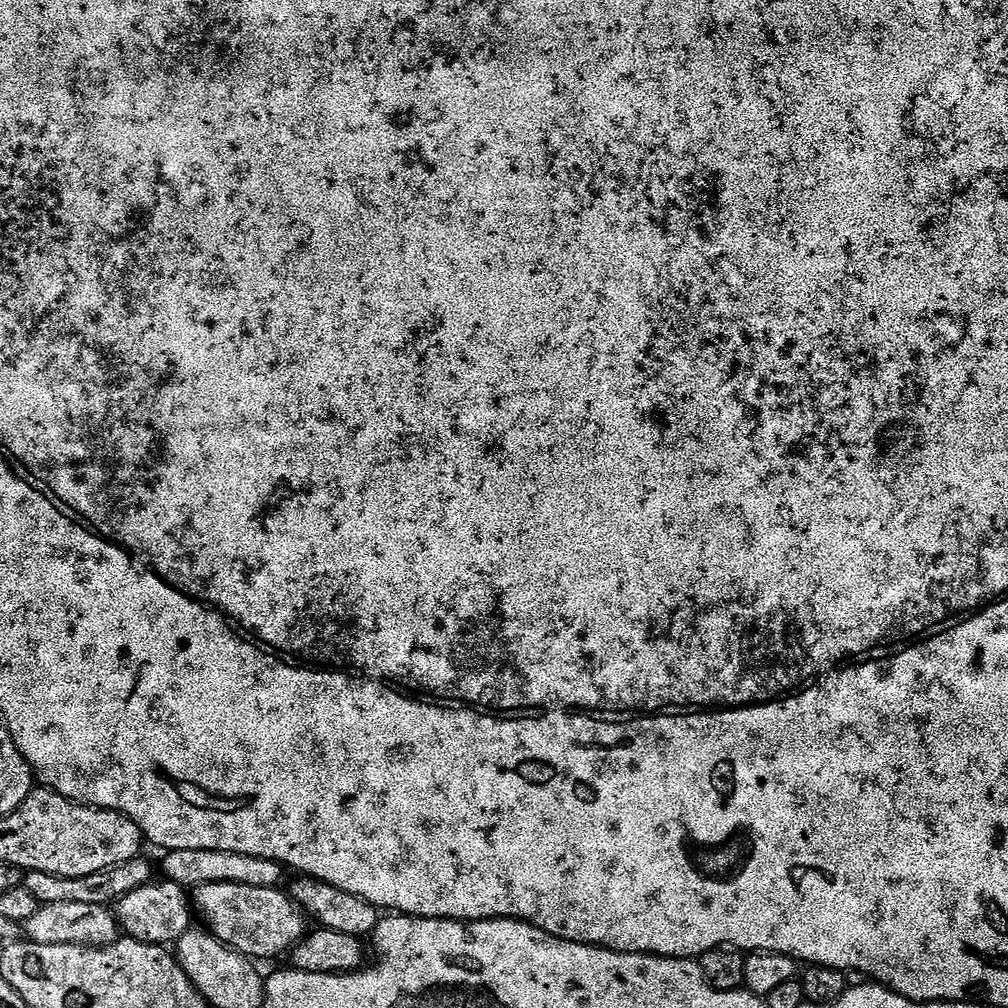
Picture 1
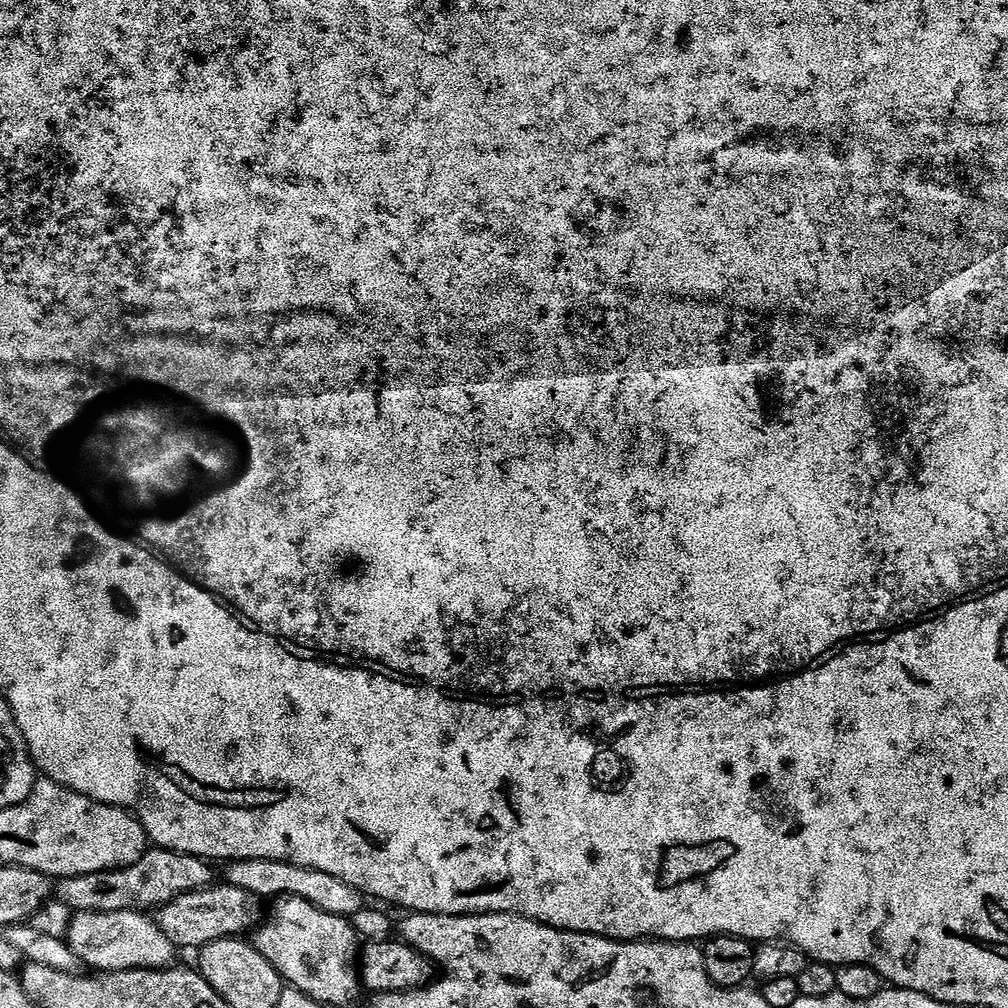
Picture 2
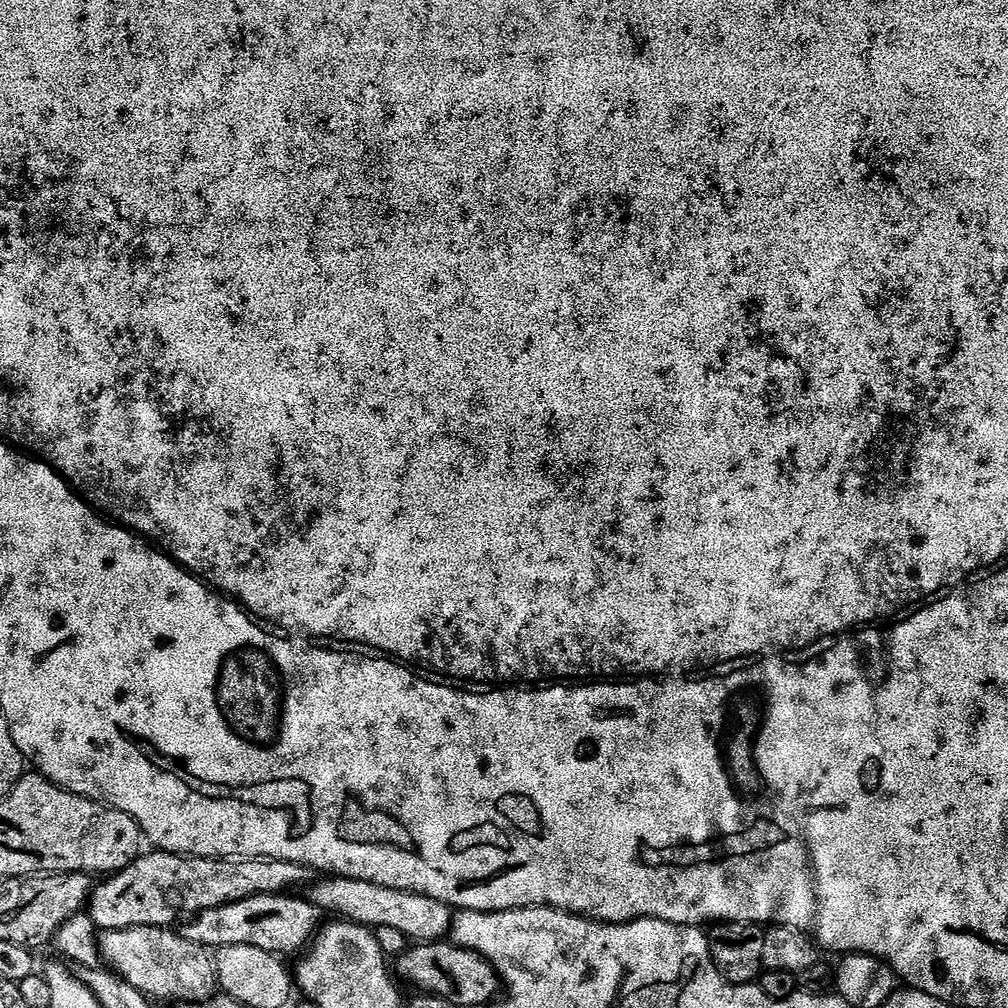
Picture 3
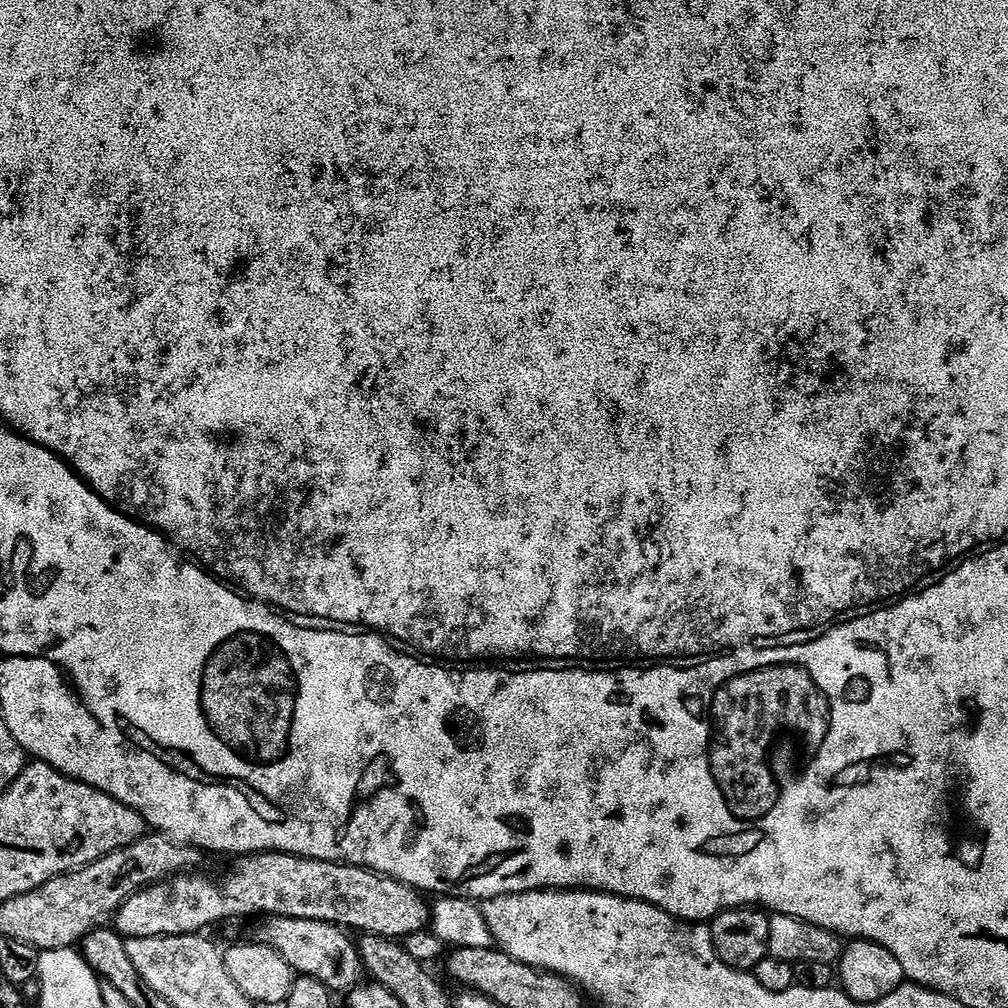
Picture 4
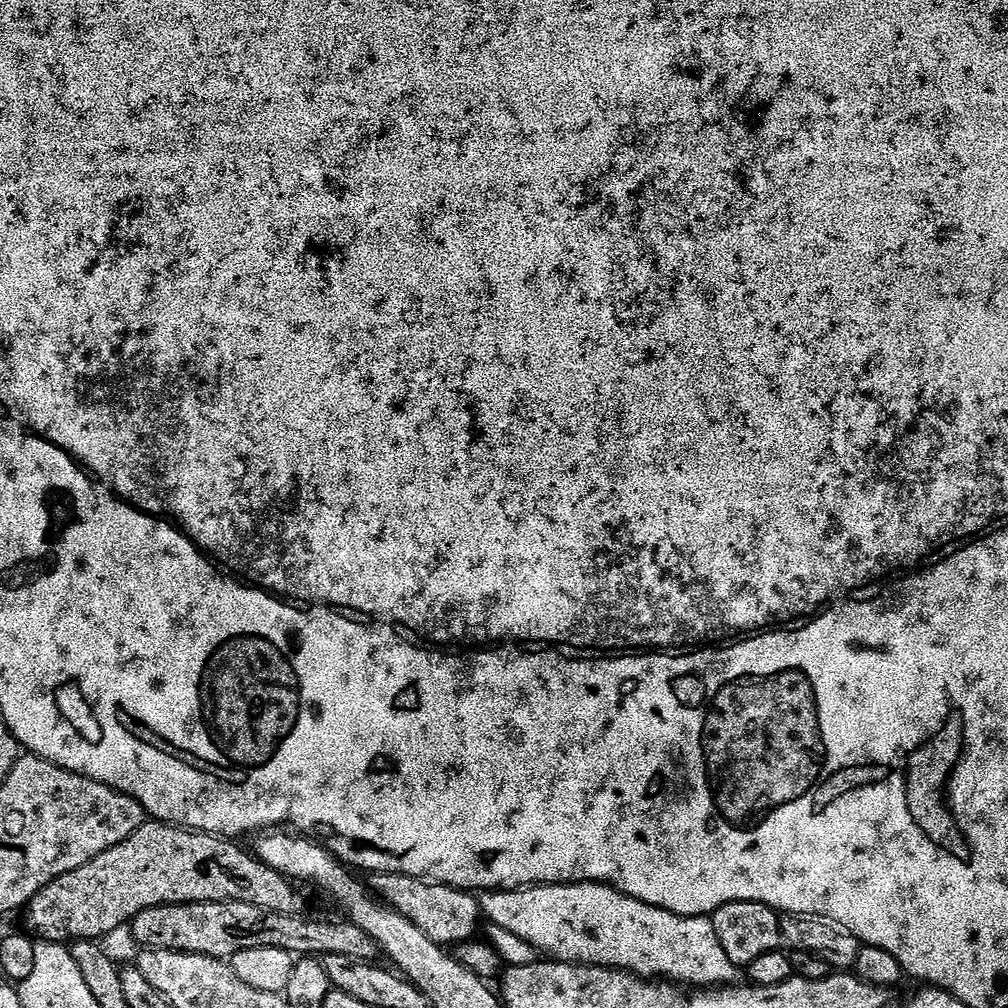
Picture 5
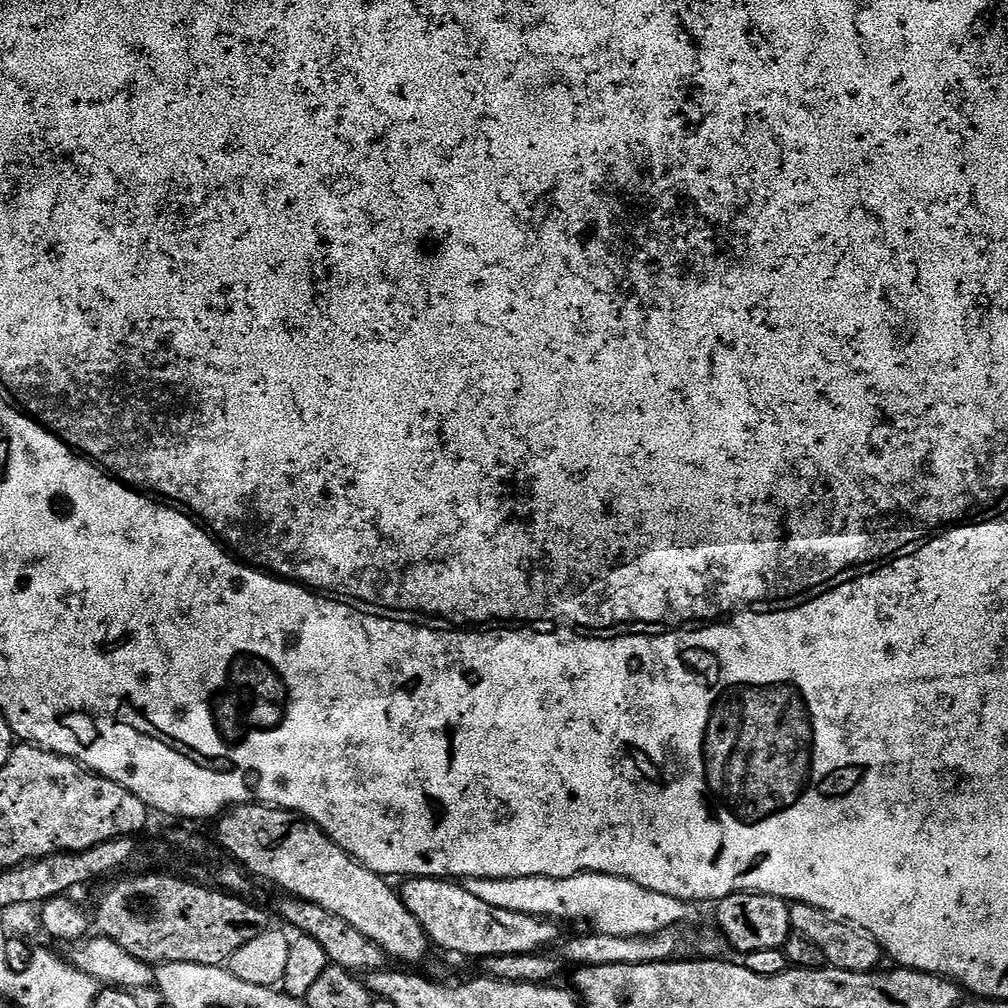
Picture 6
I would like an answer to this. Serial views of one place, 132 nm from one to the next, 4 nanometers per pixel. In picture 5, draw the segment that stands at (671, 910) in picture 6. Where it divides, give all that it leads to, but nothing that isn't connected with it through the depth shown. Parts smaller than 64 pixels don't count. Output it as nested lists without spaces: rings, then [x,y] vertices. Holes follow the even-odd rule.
[[[585,882],[583,884],[542,884],[531,888],[517,888],[515,892],[482,892],[478,896],[480,911],[488,924],[502,926],[502,930],[510,930],[510,934],[518,934],[522,942],[530,942],[537,953],[553,960],[563,960],[566,964],[593,964],[599,968],[623,968],[625,972],[632,972],[635,976],[655,978],[681,986],[731,986],[737,983],[738,969],[730,958],[726,958],[726,950],[722,950],[718,942],[718,934],[714,934],[714,926],[707,916],[679,916],[673,912],[662,910],[658,906],[650,906],[641,900],[635,900],[606,884]]]

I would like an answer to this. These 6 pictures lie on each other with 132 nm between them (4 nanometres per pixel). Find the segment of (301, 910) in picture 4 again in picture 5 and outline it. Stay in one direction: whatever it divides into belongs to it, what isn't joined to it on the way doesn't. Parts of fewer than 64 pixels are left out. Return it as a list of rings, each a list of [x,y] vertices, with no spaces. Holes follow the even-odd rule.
[[[381,872],[373,875],[371,880],[371,891],[392,911],[418,926],[418,930],[422,930],[422,934],[426,934],[426,938],[430,938],[435,944],[466,944],[479,933],[476,931],[479,930],[480,924],[482,928],[480,902],[471,891],[429,882],[419,876],[403,876],[393,872]]]

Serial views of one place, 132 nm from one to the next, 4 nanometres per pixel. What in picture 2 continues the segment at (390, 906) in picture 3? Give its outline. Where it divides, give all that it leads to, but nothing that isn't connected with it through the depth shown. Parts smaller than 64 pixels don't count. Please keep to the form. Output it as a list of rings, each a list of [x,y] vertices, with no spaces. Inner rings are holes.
[[[270,858],[234,860],[225,868],[228,869],[225,870],[223,879],[230,886],[238,886],[238,890],[246,890],[261,898],[277,896],[306,898],[306,902],[310,902],[310,906],[318,906],[318,910],[326,910],[326,914],[345,918],[358,914],[358,910],[366,907],[364,893],[359,892],[354,886],[342,882],[342,878],[334,878],[334,874],[322,874],[322,870],[310,870],[306,866],[294,866]]]

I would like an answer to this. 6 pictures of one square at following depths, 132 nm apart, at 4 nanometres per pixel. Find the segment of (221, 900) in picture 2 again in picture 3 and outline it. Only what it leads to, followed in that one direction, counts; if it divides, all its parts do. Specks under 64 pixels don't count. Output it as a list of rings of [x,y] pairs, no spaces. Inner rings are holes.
[[[258,894],[226,906],[214,906],[214,910],[202,910],[183,925],[182,934],[190,942],[209,950],[226,946],[258,946],[258,950],[289,958],[295,952],[303,953],[321,927],[322,913],[311,900],[299,900],[296,894]]]

